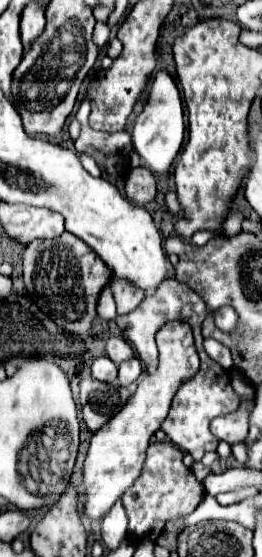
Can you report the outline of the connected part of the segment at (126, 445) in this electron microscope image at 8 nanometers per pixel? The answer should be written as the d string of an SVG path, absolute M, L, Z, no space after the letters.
M168 321L156 333L160 361L154 373L144 373L138 389L128 403L116 413L102 429L98 429L90 441L88 457L84 463L84 487L86 487L86 515L90 519L102 519L110 507L122 497L122 493L134 485L140 475L150 437L160 429L168 415L170 401L180 389L182 381L188 381L198 373L200 359L194 347L192 329L184 321Z

